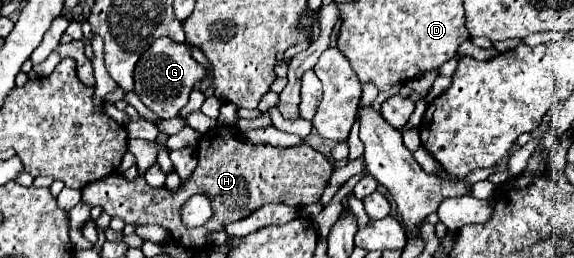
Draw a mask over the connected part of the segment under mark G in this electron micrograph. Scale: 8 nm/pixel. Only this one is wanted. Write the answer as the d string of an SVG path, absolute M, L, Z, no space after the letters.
M169 37L157 39L137 61L135 67L135 93L147 109L151 109L159 119L171 119L187 105L189 93L205 75L205 67L191 59L185 43L175 43Z

